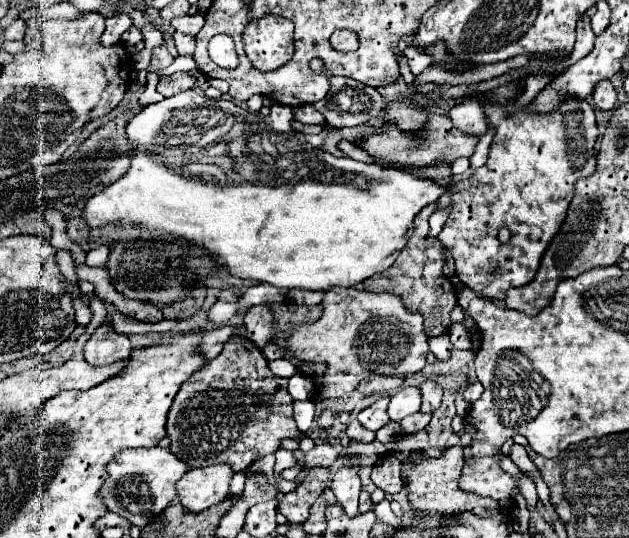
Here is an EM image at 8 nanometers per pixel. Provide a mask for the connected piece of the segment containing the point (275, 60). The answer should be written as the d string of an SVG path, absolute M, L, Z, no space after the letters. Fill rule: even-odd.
M264 16L250 22L243 34L244 51L255 68L274 70L286 64L294 52L294 24L280 16Z

